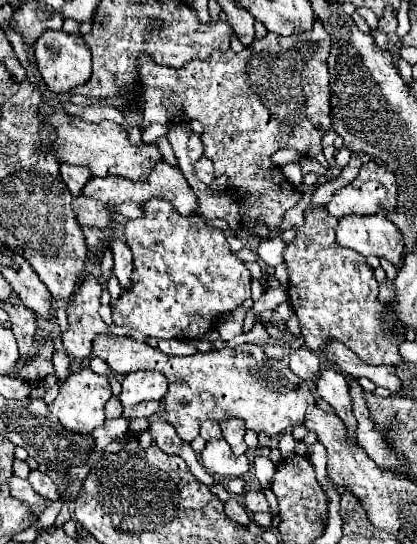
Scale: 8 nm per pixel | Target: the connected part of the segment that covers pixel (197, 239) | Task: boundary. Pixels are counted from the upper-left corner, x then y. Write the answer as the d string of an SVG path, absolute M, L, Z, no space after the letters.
M151 199L143 209L143 217L127 221L125 225L127 245L135 259L135 271L131 275L131 291L123 291L113 305L113 321L115 325L135 329L155 339L201 339L221 313L237 309L251 297L249 269L233 255L225 233L217 227L209 227L205 217L181 217L163 199Z

